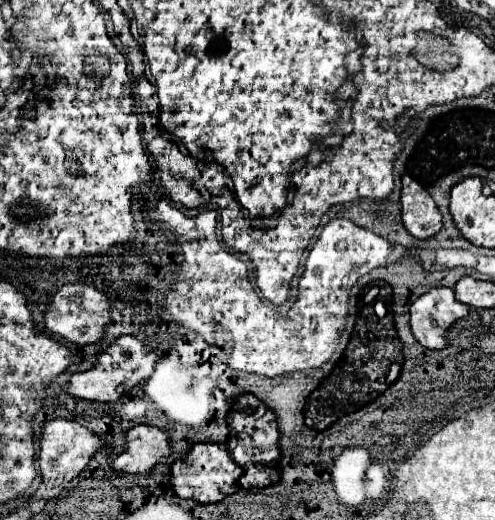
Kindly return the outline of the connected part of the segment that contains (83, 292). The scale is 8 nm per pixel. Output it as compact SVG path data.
M65 284L49 304L49 310L45 314L45 328L53 332L55 336L71 342L71 344L99 344L105 336L105 326L109 326L111 320L111 300L105 292L97 290L89 284Z

